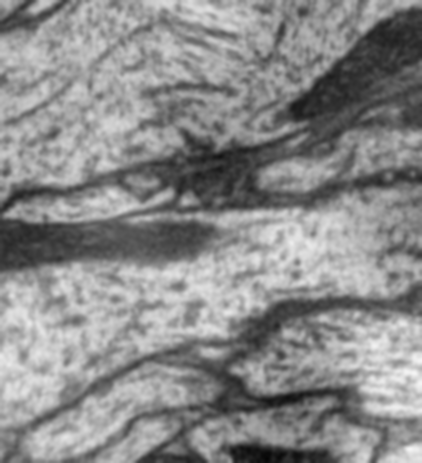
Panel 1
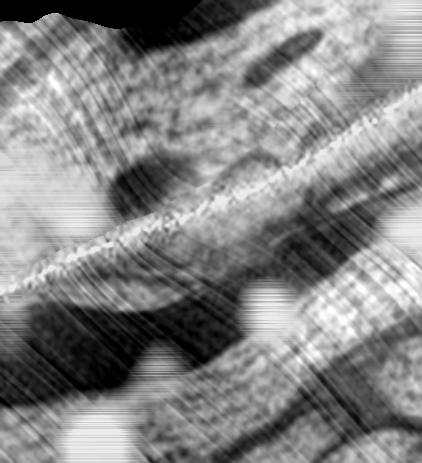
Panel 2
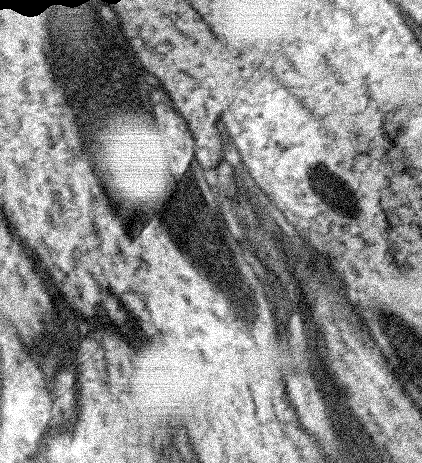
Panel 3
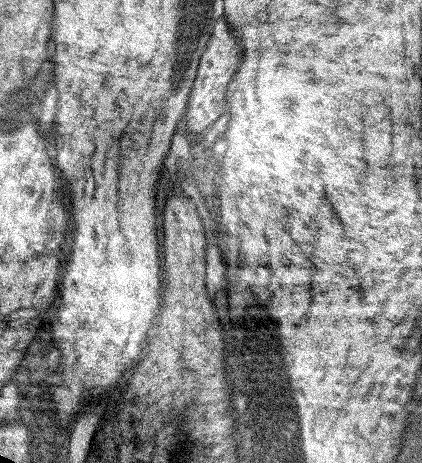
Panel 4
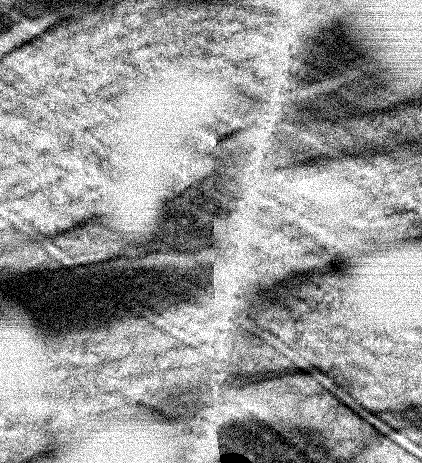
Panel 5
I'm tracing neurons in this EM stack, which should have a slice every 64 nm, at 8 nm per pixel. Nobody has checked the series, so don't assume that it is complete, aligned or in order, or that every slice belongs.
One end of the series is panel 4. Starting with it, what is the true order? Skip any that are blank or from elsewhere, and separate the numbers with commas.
4, 1, 5, 3, 2

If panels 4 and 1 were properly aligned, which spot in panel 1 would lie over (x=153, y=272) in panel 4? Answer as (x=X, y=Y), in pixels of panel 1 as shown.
(x=307, y=208)

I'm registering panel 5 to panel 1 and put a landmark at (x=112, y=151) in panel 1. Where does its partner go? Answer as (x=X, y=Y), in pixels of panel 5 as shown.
(x=93, y=195)

